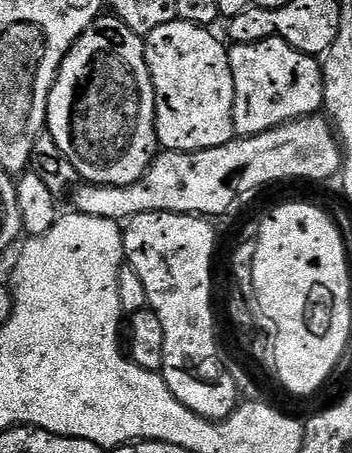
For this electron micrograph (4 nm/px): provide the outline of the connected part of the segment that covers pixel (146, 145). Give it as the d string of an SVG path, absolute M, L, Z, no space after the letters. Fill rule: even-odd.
M100 16L74 41L48 96L46 130L52 140L60 144L60 152L72 160L72 168L76 168L79 179L87 183L127 186L143 178L160 150L154 127L154 85L146 63L143 39L132 32L128 24L113 16Z

